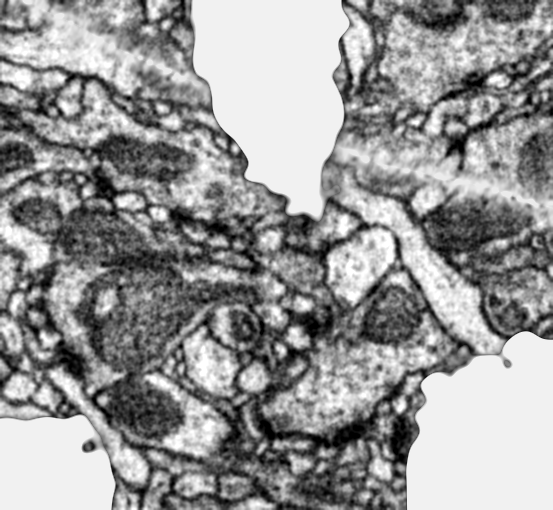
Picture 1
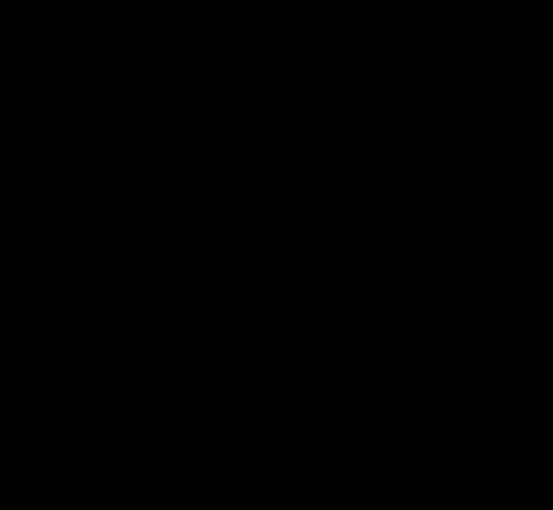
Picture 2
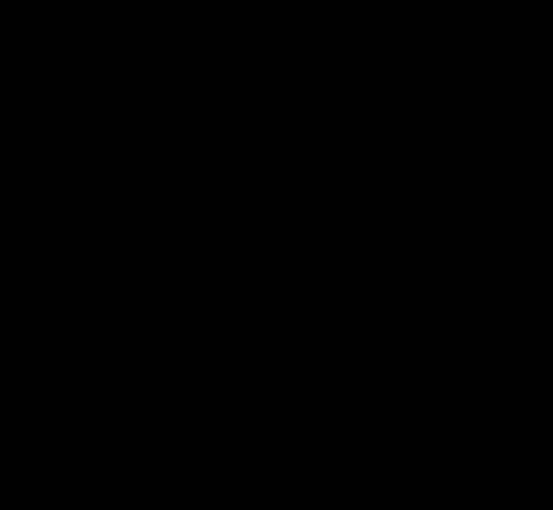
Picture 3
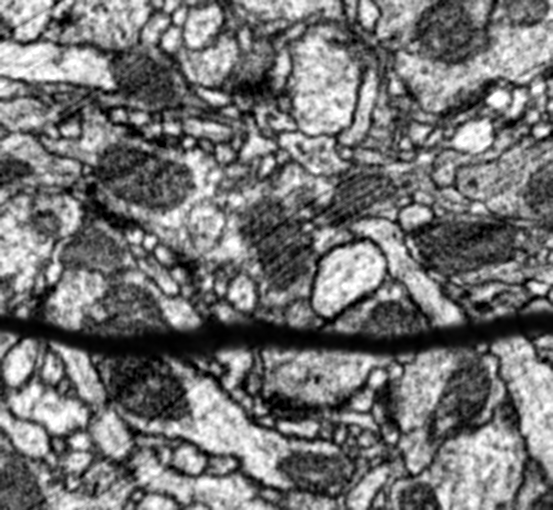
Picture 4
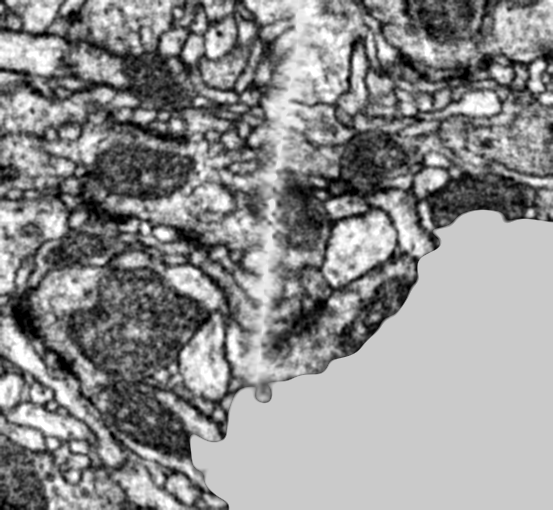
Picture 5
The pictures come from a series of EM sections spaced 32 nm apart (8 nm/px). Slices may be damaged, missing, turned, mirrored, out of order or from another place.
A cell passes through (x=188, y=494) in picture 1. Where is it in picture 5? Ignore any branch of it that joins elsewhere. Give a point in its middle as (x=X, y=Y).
(x=178, y=486)

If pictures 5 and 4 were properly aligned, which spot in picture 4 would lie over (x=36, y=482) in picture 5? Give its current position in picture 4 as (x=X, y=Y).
(x=37, y=491)

